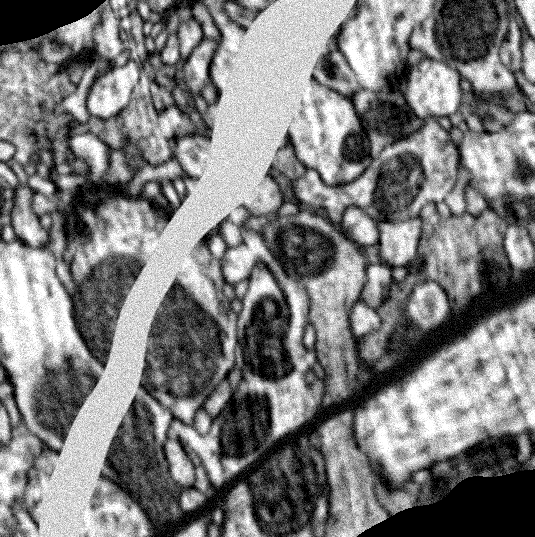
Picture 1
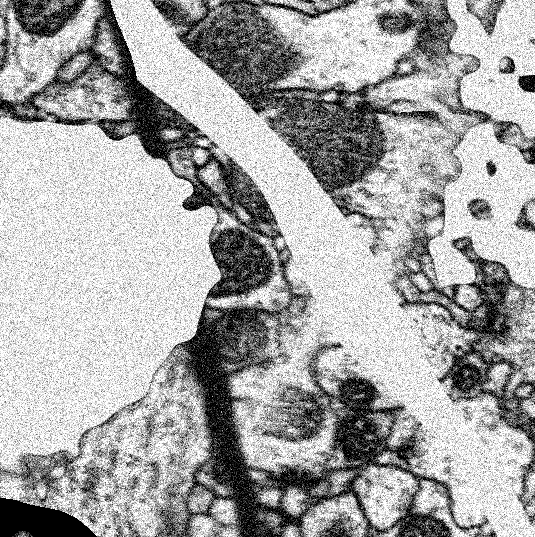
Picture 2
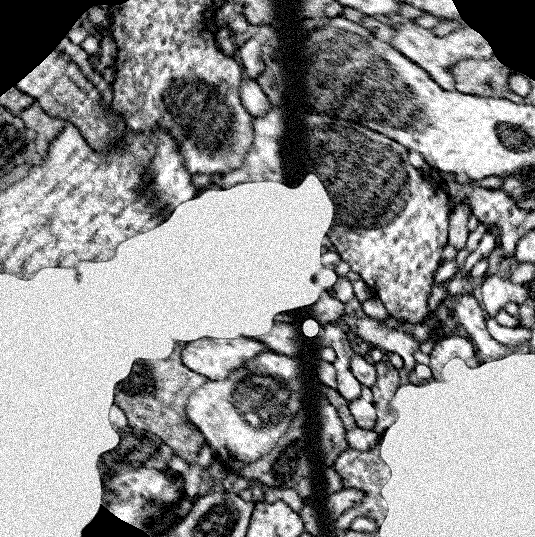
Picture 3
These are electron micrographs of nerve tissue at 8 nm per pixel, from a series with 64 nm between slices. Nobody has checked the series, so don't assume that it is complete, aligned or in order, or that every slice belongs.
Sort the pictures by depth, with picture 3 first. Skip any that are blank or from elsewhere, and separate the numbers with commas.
3, 2, 1

